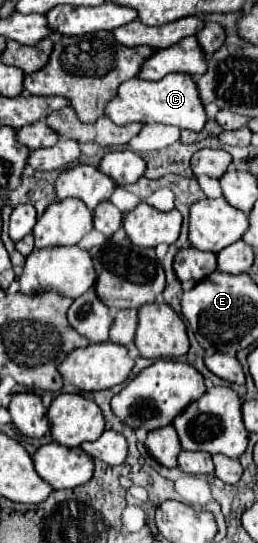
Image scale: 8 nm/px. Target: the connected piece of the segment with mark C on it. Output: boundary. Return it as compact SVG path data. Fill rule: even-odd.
M170 73L160 81L146 81L140 77L128 79L120 85L116 101L108 103L108 117L116 125L128 125L128 123L164 123L164 125L176 125L180 129L190 131L202 131L202 127L208 121L204 103L200 99L200 91L188 73Z

